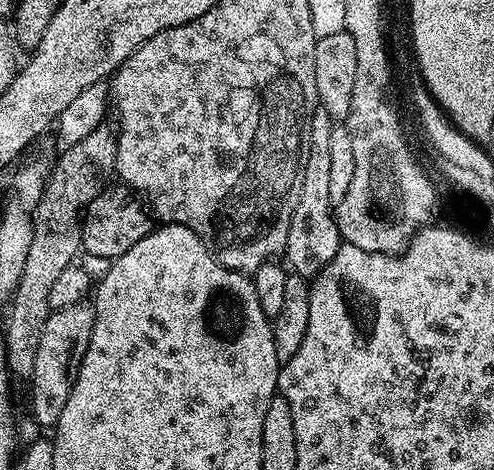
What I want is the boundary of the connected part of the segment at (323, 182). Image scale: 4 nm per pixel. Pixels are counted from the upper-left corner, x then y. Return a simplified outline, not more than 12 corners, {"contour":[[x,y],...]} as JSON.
{"contour":[[313,111],[302,195],[283,251],[291,272],[320,273],[342,244],[330,199],[330,131]]}

